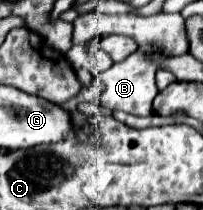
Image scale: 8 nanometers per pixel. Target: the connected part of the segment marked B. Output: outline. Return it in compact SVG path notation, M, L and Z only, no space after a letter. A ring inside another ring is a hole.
M139 47L133 55L129 55L127 59L115 63L111 69L101 73L101 81L103 81L103 93L99 99L101 109L109 113L125 111L125 113L139 115L139 117L153 115L153 99L157 95L157 85L155 85L157 65L149 59L149 53L153 51L155 49L151 47Z

